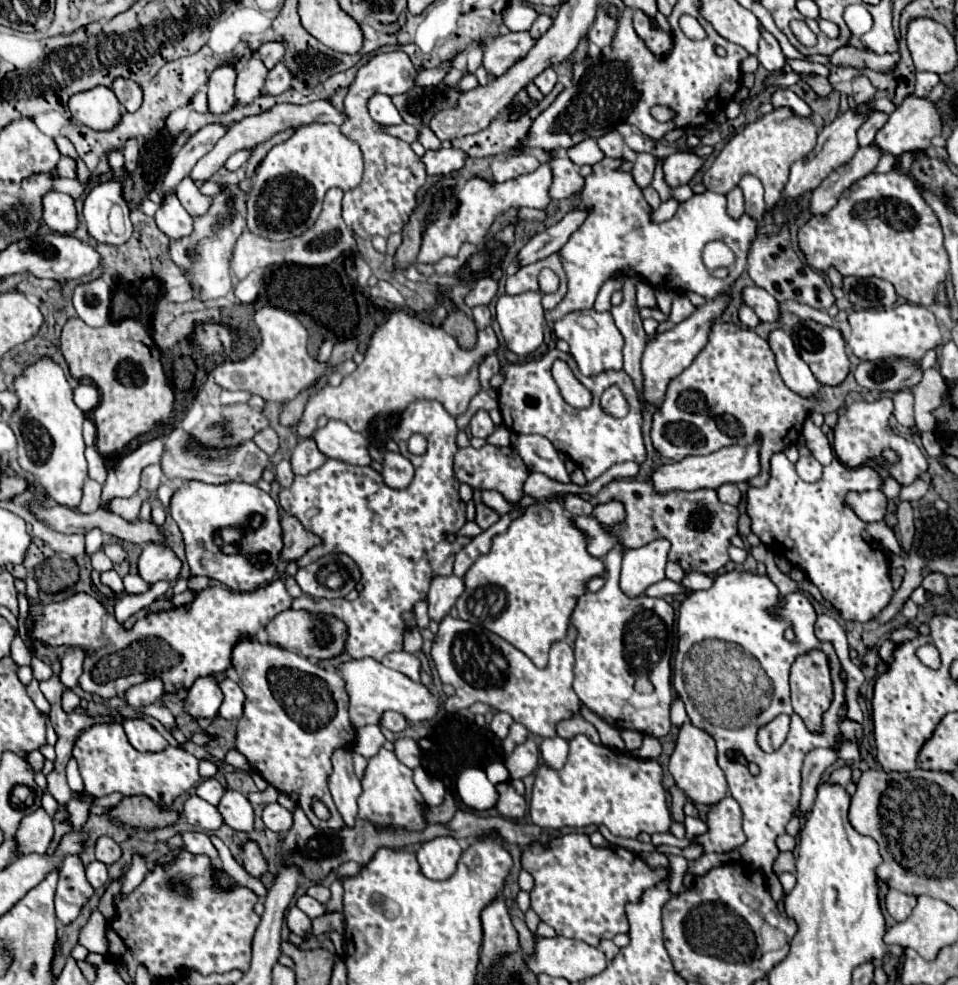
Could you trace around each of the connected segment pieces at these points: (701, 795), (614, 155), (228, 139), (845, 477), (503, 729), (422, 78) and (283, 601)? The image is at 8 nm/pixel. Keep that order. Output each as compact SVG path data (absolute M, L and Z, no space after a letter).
M692 723L682 725L678 741L676 741L676 749L669 759L668 771L674 777L676 787L684 791L684 795L696 805L710 807L728 795L726 777L722 775L722 769L716 763L714 739L710 739L710 735L706 735L704 731L698 731L698 727L694 727Z
M616 131L598 139L598 147L604 153L604 157L610 157L610 159L622 159L624 157L624 139Z
M314 101L314 103L308 103L308 105L276 105L272 107L270 111L262 113L262 115L254 115L254 117L246 117L242 119L240 123L236 125L230 125L228 131L224 133L224 137L218 139L218 143L214 145L214 149L210 153L206 153L190 171L190 179L192 181L208 181L224 163L226 159L240 151L240 149L252 149L264 141L268 141L272 135L280 133L280 131L286 131L290 127L300 127L300 125L310 125L310 123L334 123L334 125L342 125L342 119L346 119L346 115L338 113L328 101Z
M784 453L770 457L770 479L764 487L750 487L746 495L752 533L776 555L786 557L800 567L806 577L820 589L846 621L866 623L886 607L894 595L886 555L878 551L878 543L866 533L866 523L844 503L846 491L880 489L886 497L898 497L900 485L886 477L882 479L870 467L848 469L836 457L824 467L824 477L818 483L806 483L796 475L794 463Z
M496 713L492 723L490 723L490 729L492 733L498 737L498 739L504 739L508 735L508 729L512 725L512 717L506 715L506 713Z
M446 61L446 63L442 63L436 69L426 69L426 71L422 69L422 71L418 71L418 75L414 79L414 85L418 85L418 87L436 87L444 79L444 75L450 69L450 65L452 65L452 61Z
M274 579L250 593L208 587L200 591L190 605L162 613L148 613L148 617L136 621L130 631L120 627L116 619L86 593L76 593L70 599L52 605L30 601L30 611L36 621L36 641L54 647L70 645L90 649L80 677L80 687L88 693L110 699L122 697L128 687L150 677L160 677L164 681L164 689L174 693L178 689L190 689L198 677L224 673L232 667L232 649L236 643L244 637L254 639L258 631L278 615L278 611L290 609L290 603L292 597L288 595L284 581Z

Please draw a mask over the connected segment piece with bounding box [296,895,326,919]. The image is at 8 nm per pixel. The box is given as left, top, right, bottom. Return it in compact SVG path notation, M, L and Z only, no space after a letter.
M302 895L302 897L298 897L298 903L296 903L310 919L314 919L314 917L320 917L320 915L324 915L326 913L326 909L324 909L324 905L322 903L318 903L316 899L310 899L308 895Z

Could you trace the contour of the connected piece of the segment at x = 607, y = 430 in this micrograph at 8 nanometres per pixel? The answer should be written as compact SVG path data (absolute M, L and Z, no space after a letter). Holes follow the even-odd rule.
M558 349L548 351L538 361L528 361L522 365L506 365L502 367L502 371L506 373L506 381L498 389L498 405L500 405L500 413L502 413L502 421L506 429L512 433L544 435L556 447L556 451L566 453L584 471L588 483L600 477L602 473L606 473L614 463L624 463L624 461L642 463L646 459L646 449L644 449L644 439L642 439L642 429L640 429L642 427L642 403L640 403L638 393L634 391L634 385L630 383L630 377L624 371L604 371L602 375L596 375L596 377L584 377L578 371L578 365L572 359L572 355L562 353ZM556 359L564 359L574 371L576 379L584 383L584 387L592 393L594 399L588 409L574 409L562 399L558 385L550 373L550 367ZM610 385L620 387L628 399L630 413L622 419L610 417L608 413L600 409L598 397Z

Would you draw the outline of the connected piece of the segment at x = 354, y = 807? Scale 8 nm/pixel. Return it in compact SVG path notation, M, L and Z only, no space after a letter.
M338 749L332 755L332 775L328 779L332 799L336 803L336 809L340 811L344 825L354 827L356 817L358 817L358 797L362 793L360 781L354 775L352 767L352 751L350 749Z

